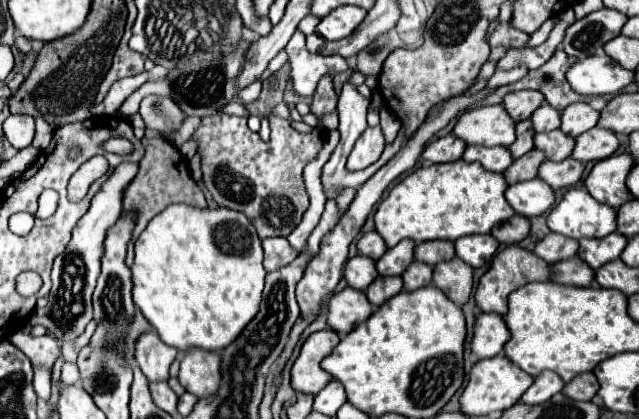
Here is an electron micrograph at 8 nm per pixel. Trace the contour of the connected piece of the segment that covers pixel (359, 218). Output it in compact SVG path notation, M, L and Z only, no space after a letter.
M482 90L482 92L478 92L476 96L454 96L454 98L450 98L450 100L442 106L442 110L440 110L438 114L430 116L430 118L428 118L428 120L418 128L418 132L416 132L416 134L414 134L414 136L412 136L412 138L410 138L410 140L400 148L400 152L398 152L398 154L396 154L396 156L394 156L386 166L382 166L382 168L380 168L380 170L378 170L378 172L376 172L376 174L374 174L366 184L362 184L362 186L358 188L356 198L354 198L352 204L348 206L346 214L340 218L338 226L322 238L322 244L320 244L320 252L318 252L318 256L308 264L308 268L306 268L304 276L302 276L302 280L300 280L298 286L296 286L296 300L298 300L300 314L302 314L304 320L306 320L308 316L318 318L320 308L322 308L326 296L332 294L334 288L338 286L338 282L340 282L340 278L342 278L344 262L348 260L348 246L350 246L350 242L354 240L354 236L360 232L360 228L364 226L368 214L372 212L374 204L380 200L382 192L390 186L390 182L394 182L402 172L410 170L410 168L418 162L418 158L420 158L420 154L422 154L426 142L428 142L428 140L430 140L438 130L442 130L442 128L444 128L444 126L446 126L454 116L458 116L458 114L460 114L462 110L466 110L470 104L482 100L488 92L490 92L490 90Z

